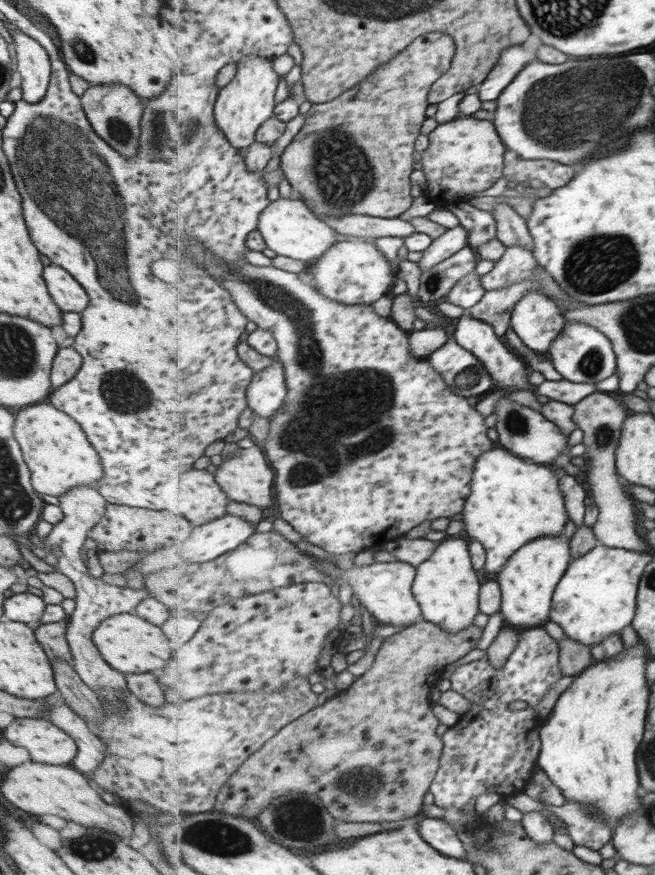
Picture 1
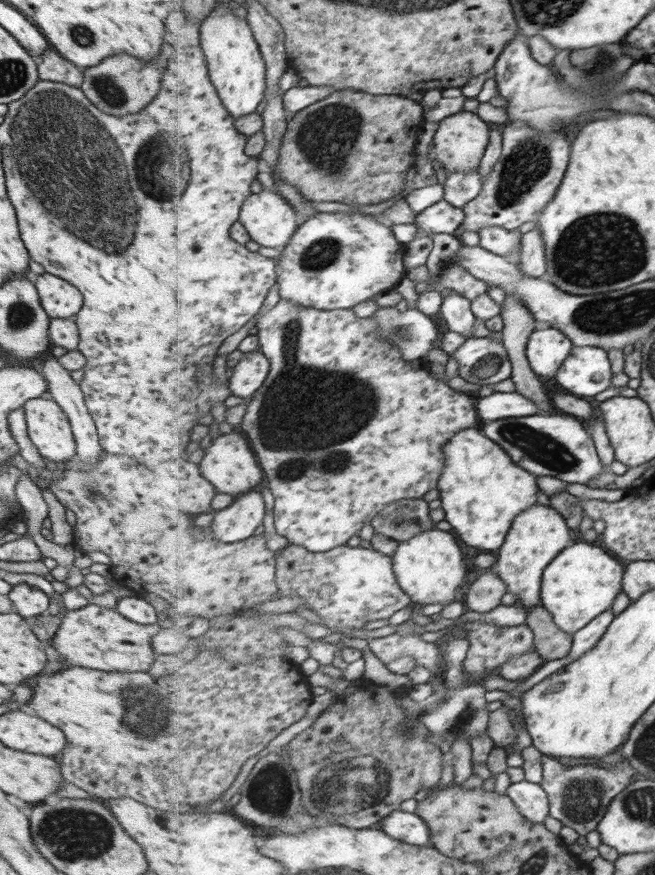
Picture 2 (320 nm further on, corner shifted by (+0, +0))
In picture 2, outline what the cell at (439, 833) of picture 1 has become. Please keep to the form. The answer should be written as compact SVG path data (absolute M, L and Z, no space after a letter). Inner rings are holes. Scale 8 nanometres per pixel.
M393 811L376 828L383 830L393 839L415 846L431 846L432 830L423 817L416 812Z

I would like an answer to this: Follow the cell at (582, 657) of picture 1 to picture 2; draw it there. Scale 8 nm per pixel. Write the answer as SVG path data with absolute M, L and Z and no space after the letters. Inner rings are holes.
M543 604L529 609L527 625L533 629L536 648L542 658L554 661L570 653L574 635L561 630Z

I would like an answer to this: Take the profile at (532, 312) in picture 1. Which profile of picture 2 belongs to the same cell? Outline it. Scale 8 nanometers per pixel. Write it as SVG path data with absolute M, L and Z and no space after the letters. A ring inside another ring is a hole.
M544 325L529 337L528 360L540 377L557 377L561 366L572 356L574 345L561 329Z

